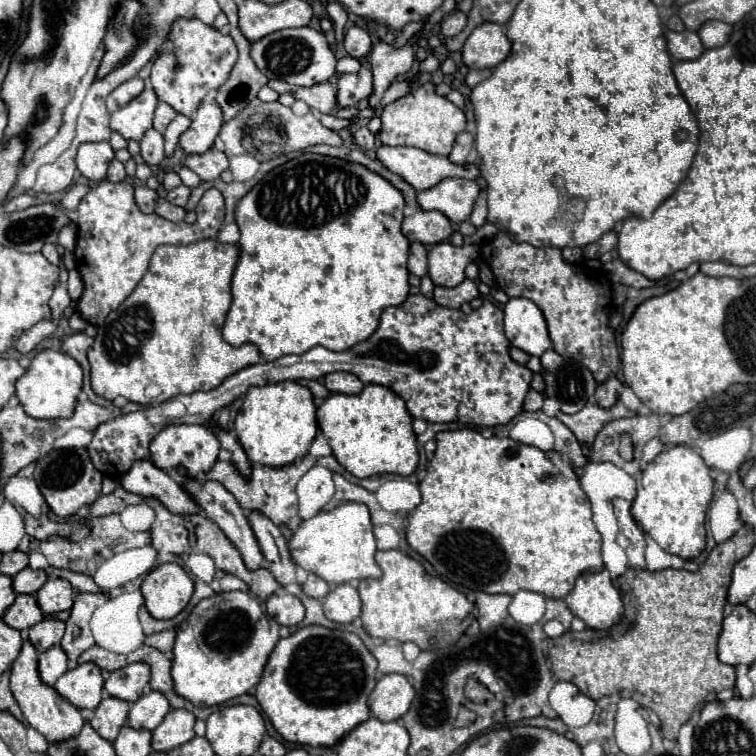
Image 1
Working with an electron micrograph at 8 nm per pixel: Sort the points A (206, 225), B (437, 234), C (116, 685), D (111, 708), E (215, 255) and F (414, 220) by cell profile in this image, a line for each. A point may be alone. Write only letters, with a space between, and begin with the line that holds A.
A
B F
C
D
E

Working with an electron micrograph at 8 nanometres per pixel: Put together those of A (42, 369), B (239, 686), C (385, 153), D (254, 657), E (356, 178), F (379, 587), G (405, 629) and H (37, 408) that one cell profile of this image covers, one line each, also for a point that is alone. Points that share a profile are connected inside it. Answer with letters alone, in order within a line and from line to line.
A H
B D
C
E
F G

